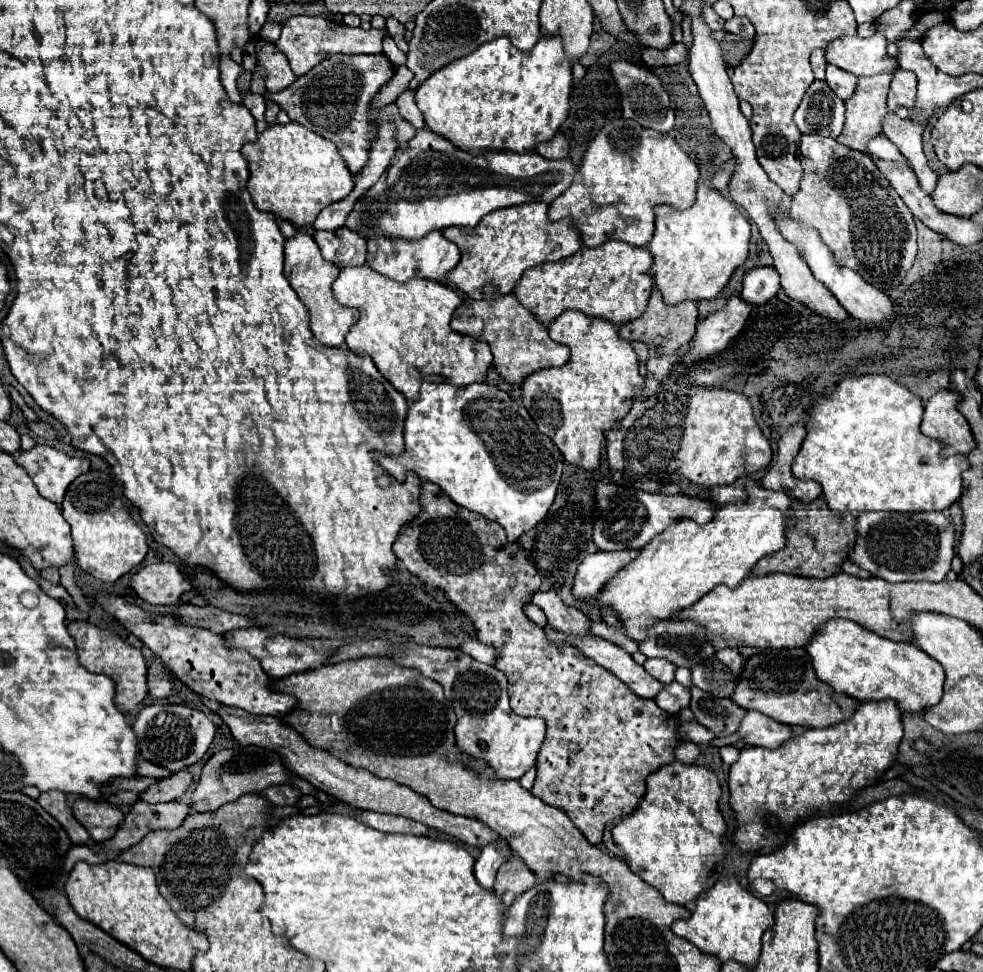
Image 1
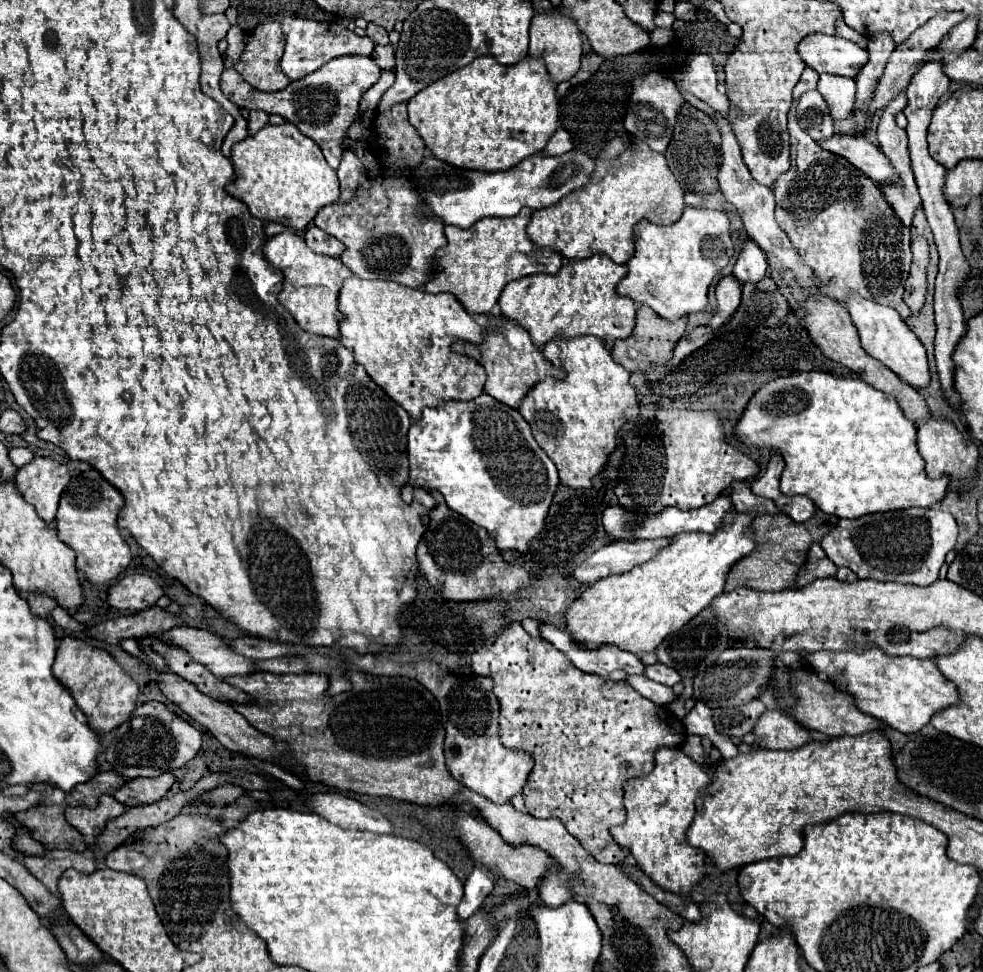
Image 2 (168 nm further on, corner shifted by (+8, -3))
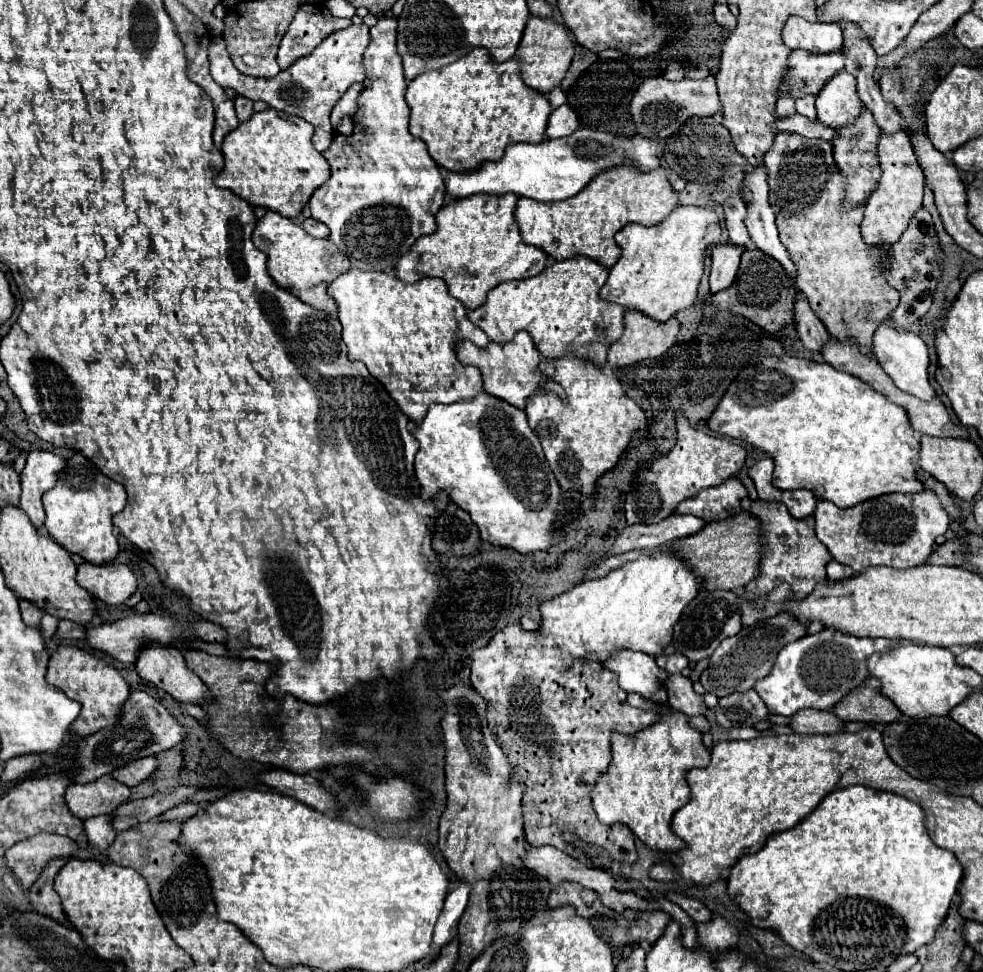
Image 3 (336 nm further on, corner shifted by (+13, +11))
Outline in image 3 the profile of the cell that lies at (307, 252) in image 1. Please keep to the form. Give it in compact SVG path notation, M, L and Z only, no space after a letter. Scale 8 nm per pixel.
M268 212L258 220L254 228L254 246L258 246L268 256L268 272L278 282L280 288L292 292L304 304L318 308L322 312L336 312L336 302L326 294L326 288L334 278L350 268L350 262L330 240L312 238L302 226L296 226L288 218Z

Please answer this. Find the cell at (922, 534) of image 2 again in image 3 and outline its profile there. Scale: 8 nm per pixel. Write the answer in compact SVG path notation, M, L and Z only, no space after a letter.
M922 490L918 494L878 496L844 510L820 500L814 518L818 540L830 550L834 560L848 564L854 572L868 566L924 566L934 552L936 538L946 534L950 524L948 512L940 506L940 500L932 494L932 490Z

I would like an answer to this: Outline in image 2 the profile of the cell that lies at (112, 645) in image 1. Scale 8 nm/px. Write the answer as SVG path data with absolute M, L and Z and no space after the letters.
M63 638L57 648L53 676L71 692L75 704L85 712L89 726L99 732L111 732L121 726L137 706L139 688L135 680L101 648L91 648L77 638Z

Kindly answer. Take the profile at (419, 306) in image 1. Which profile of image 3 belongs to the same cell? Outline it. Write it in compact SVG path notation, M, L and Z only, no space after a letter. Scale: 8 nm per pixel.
M350 268L328 286L328 294L338 304L348 358L362 360L412 422L420 422L432 402L452 404L482 392L480 370L460 364L454 346L458 340L472 340L484 348L490 340L468 320L466 306L450 296L442 278L406 284L392 274Z

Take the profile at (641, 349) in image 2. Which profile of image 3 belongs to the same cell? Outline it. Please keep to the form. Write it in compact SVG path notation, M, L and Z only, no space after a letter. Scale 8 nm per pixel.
M626 310L624 316L624 334L610 346L608 350L608 364L614 368L632 366L642 360L656 360L662 358L668 348L676 342L680 322L676 318L670 318L668 322L656 322L654 318L648 318L646 314L640 314L640 310Z

